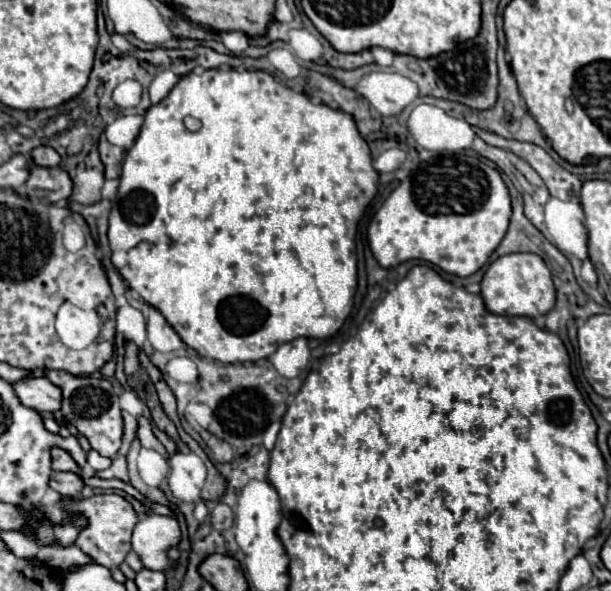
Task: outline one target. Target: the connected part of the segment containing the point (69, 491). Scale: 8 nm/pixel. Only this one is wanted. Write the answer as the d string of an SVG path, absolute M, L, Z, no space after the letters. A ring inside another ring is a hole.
M55 471L51 475L49 487L55 489L61 497L77 497L83 491L85 483L77 473L57 473Z

